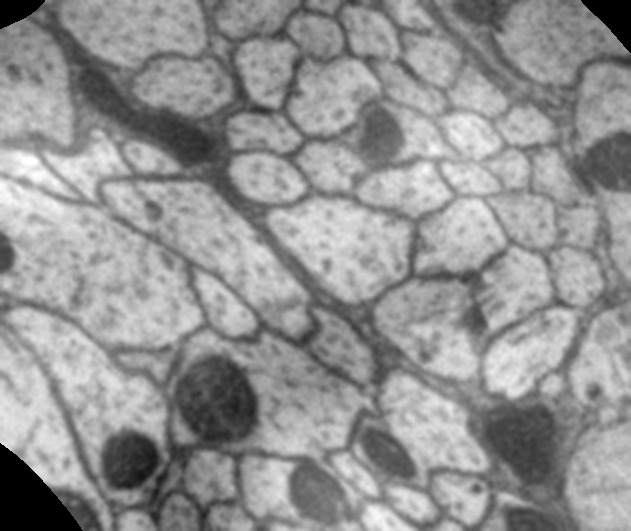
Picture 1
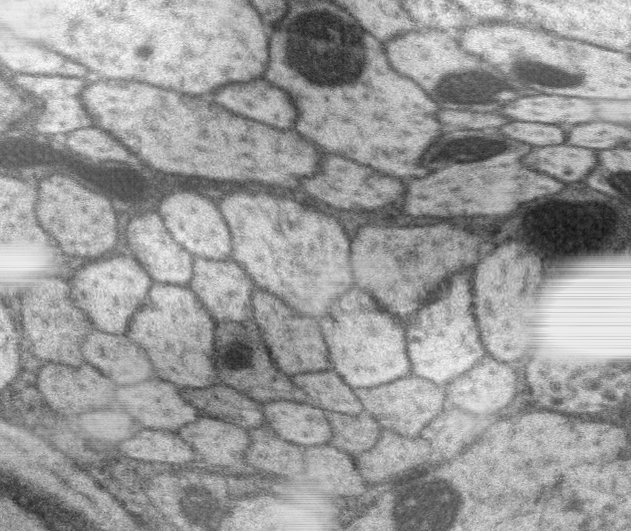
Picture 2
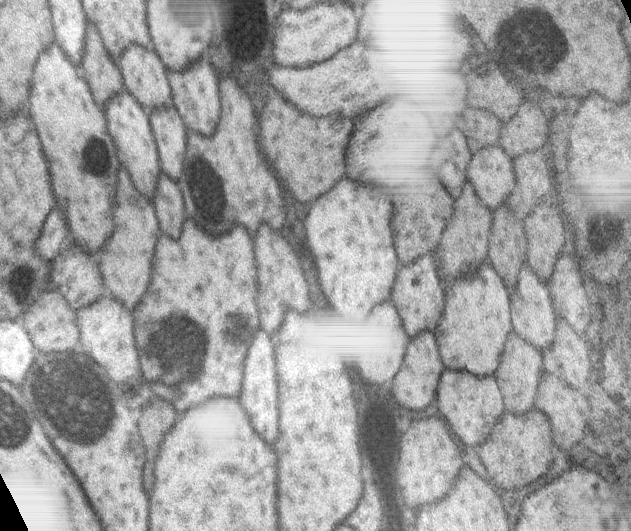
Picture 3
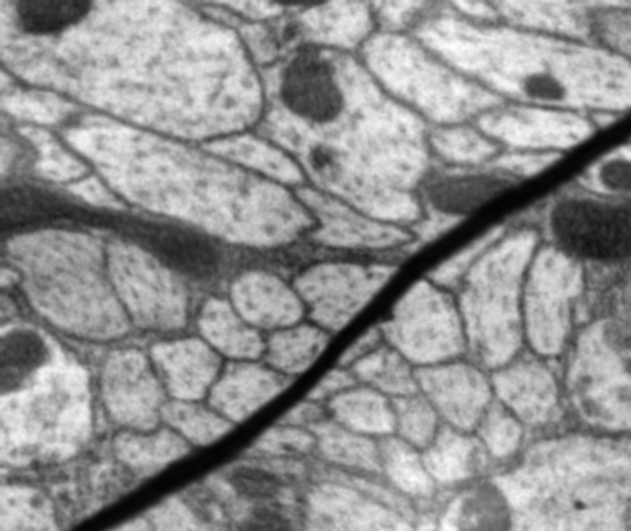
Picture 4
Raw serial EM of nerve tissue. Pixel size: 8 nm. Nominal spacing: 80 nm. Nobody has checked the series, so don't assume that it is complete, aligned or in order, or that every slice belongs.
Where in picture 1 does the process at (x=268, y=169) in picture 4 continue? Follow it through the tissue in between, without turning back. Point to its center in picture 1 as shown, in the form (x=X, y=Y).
(x=229, y=315)

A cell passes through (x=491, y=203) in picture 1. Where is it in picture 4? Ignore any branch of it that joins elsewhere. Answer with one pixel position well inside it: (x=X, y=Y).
(x=461, y=397)

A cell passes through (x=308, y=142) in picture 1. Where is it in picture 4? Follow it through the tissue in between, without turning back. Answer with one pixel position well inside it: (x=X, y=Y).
(x=300, y=349)

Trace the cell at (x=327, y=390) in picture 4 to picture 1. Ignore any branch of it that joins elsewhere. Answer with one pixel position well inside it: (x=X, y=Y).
(x=387, y=133)

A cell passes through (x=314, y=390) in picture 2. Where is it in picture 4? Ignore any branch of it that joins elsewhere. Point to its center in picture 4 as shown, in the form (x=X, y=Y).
(x=385, y=367)

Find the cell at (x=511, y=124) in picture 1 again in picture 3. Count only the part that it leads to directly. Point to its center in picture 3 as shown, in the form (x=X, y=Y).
(x=528, y=131)

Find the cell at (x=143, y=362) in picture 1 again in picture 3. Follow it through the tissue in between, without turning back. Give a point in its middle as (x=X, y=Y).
(x=158, y=416)

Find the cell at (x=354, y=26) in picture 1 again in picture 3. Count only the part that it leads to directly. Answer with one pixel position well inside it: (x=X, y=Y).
(x=533, y=313)

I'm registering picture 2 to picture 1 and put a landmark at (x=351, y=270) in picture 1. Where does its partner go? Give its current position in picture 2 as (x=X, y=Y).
(x=308, y=240)

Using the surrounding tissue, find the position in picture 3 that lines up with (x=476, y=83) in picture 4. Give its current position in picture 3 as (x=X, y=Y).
(x=123, y=212)

